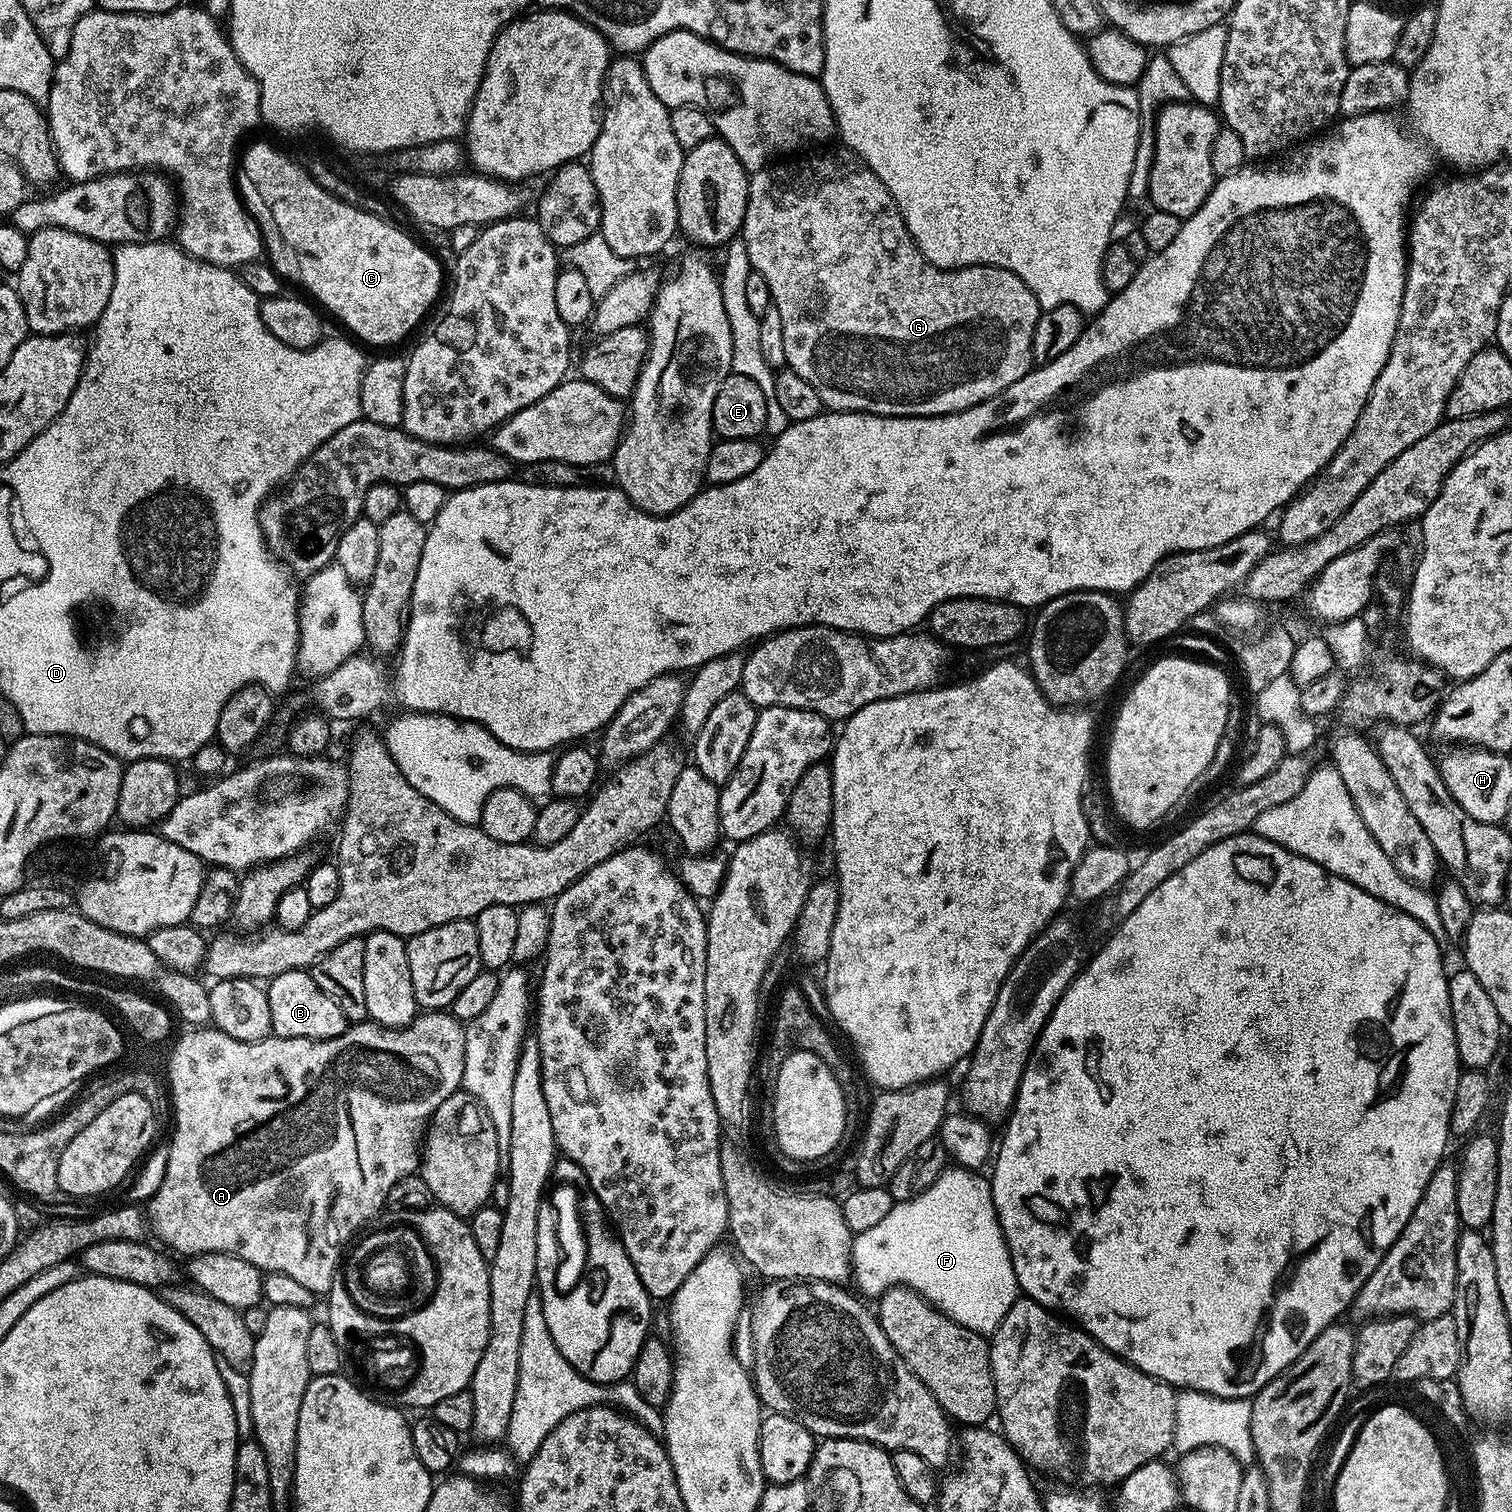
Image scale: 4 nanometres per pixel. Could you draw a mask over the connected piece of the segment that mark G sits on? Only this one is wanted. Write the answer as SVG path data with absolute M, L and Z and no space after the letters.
M824 152L821 156L808 155L812 154L804 154L787 162L776 162L761 172L751 173L742 239L752 263L752 271L766 278L766 286L770 286L772 295L772 307L782 314L787 367L806 378L806 382L818 390L818 398L825 409L834 412L869 412L875 416L945 416L1002 395L1007 388L1014 386L1014 382L1032 371L1034 326L1042 309L1022 278L1010 274L1010 270L985 264L951 270L934 266L921 254L914 238L908 233L906 222L890 190L886 190L884 183L857 156L839 156L836 152Z

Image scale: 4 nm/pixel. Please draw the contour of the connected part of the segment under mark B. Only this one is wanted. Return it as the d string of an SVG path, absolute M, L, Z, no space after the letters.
M299 968L283 972L273 976L267 981L266 991L270 1002L270 1022L272 1023L272 1035L282 1038L310 1038L311 1040L325 1040L342 1034L350 1026L346 1014L318 986L318 982L312 976L311 971Z

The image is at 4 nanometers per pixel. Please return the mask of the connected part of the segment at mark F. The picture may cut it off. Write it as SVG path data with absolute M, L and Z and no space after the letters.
M949 1166L934 1186L914 1198L896 1202L878 1226L855 1233L851 1279L860 1287L859 1295L879 1298L891 1288L909 1288L963 1328L979 1332L985 1338L991 1337L1018 1299L1018 1285L1012 1255L994 1206L992 1186L982 1176L979 1171Z

